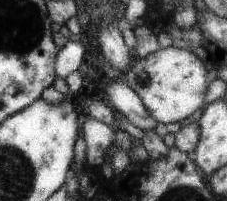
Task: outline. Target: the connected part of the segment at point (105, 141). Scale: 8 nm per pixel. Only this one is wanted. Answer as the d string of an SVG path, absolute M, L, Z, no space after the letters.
M86 116L80 132L88 143L88 151L85 151L88 155L88 159L85 159L88 161L86 163L90 163L92 167L98 167L102 163L102 157L107 153L107 149L114 144L116 128Z

